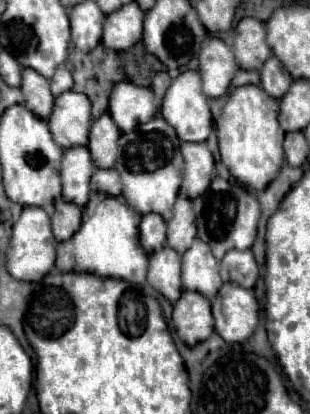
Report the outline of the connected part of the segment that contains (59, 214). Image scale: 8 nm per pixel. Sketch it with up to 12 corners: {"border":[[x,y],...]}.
{"border":[[57,201],[51,225],[57,241],[81,225],[81,207]]}

